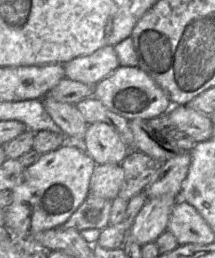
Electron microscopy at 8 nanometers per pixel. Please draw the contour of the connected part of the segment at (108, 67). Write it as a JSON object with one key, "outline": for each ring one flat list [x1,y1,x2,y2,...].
{"outline":[[104,46,90,55,64,64,65,78,96,85,120,66,114,46]]}

